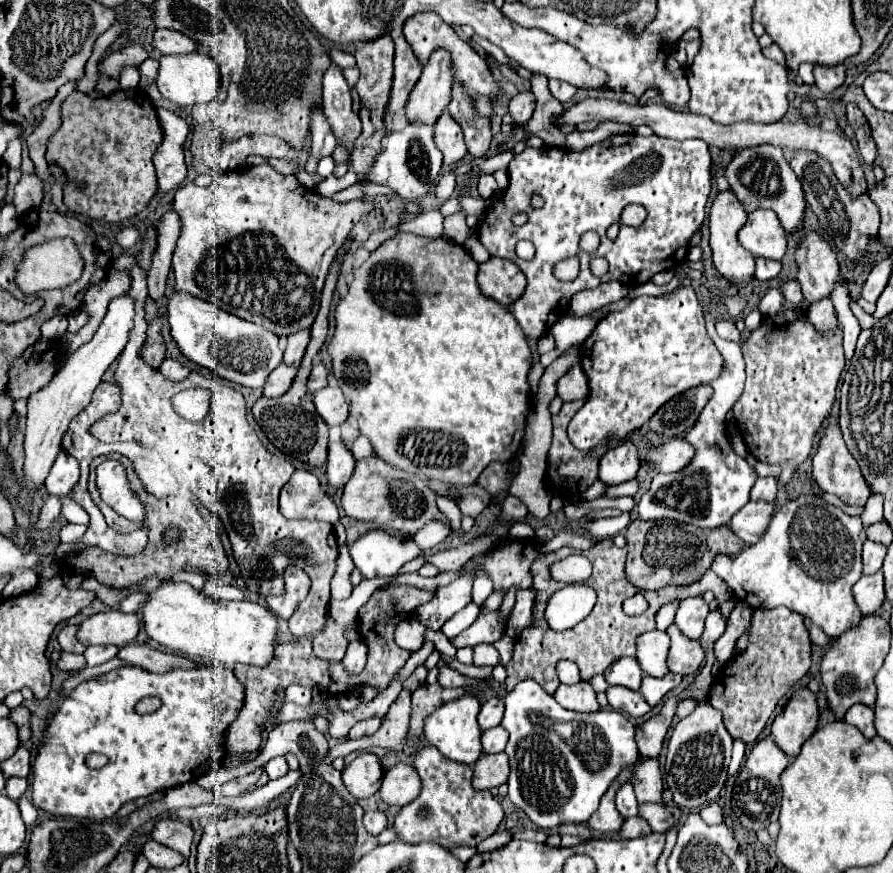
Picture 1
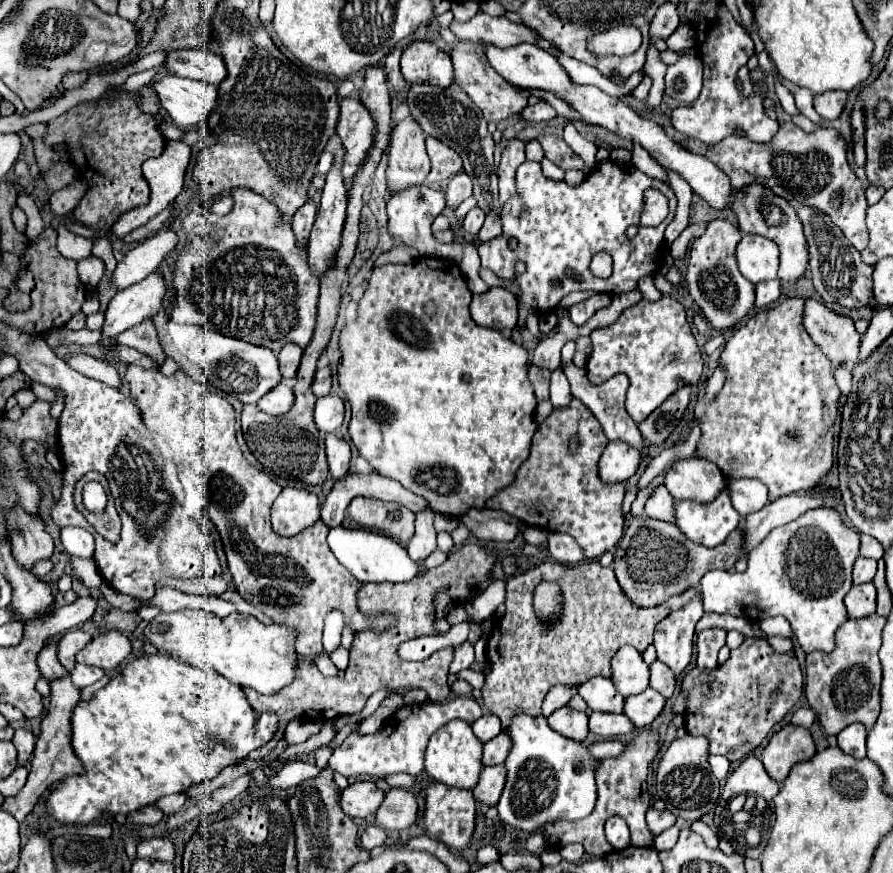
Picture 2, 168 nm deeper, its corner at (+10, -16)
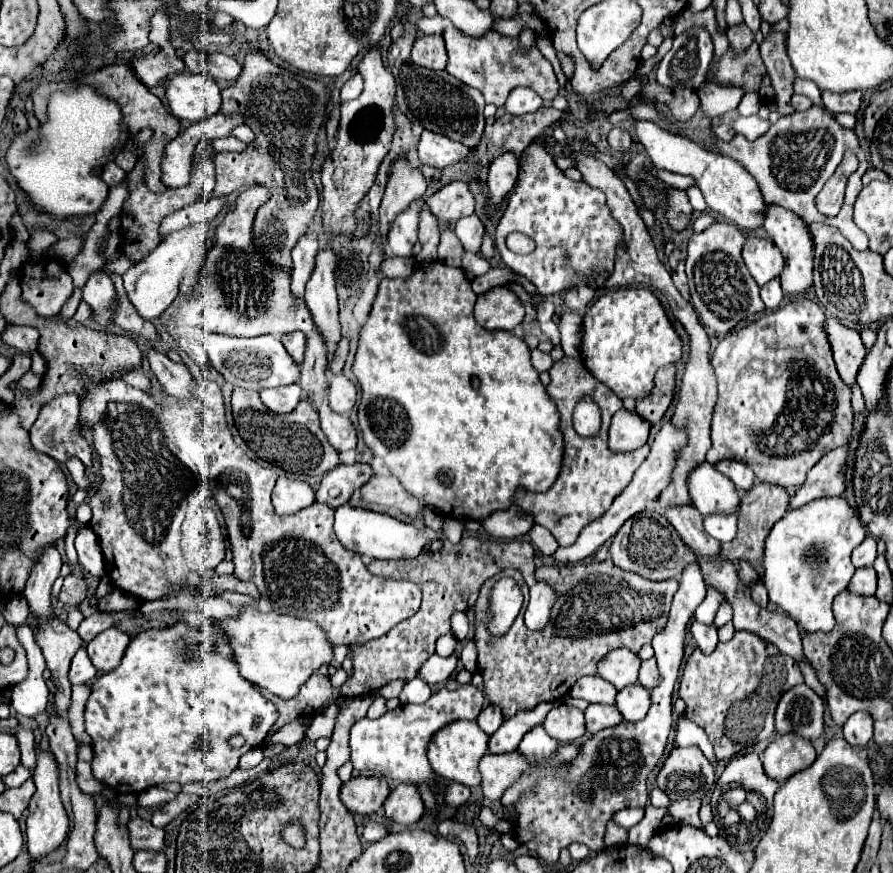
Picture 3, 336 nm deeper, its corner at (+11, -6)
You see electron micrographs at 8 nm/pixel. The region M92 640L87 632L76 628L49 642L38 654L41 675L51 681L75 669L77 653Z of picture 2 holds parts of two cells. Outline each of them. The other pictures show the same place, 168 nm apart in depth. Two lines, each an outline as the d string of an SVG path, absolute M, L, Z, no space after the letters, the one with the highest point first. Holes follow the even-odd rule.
M76 628L59 636L60 644L58 646L59 663L63 665L66 671L70 672L75 669L77 653L92 640L87 632Z
M57 637L53 642L49 642L38 654L38 665L41 675L51 681L55 678L62 678L69 672L59 663L58 646L60 639Z

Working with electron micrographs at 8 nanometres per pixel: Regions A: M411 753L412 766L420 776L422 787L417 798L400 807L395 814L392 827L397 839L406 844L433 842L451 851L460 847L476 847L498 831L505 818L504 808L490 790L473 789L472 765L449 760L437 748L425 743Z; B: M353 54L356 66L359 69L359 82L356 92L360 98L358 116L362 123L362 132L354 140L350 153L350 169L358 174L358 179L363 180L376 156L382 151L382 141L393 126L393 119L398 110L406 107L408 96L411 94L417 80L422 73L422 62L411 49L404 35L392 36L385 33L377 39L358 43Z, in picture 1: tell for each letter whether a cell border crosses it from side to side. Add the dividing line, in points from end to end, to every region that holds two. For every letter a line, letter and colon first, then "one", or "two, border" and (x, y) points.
A: one
B: two, border (394, 36), (392, 80), (383, 114), (383, 126), (387, 133)

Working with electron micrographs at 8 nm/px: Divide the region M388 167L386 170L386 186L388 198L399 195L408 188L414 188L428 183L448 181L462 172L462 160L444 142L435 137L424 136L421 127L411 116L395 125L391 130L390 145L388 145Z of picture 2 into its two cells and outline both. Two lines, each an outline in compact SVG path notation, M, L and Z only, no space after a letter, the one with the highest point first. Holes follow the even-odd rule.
M410 115L391 130L386 170L388 198L408 188L427 184L431 164L425 140L421 127Z
M428 136L425 146L431 164L430 172L426 178L428 183L448 181L462 172L462 160L444 142L435 137Z

